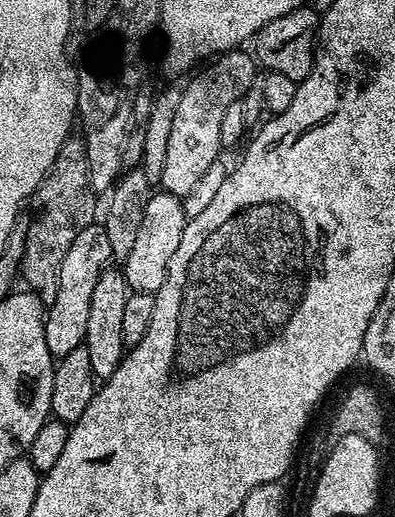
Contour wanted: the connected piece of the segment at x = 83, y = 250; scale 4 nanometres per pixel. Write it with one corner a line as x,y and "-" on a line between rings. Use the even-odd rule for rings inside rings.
97,221
87,225
87,229
83,229
83,233
75,237
75,241
67,244
64,251
65,256
59,259
57,269
55,301
45,312
47,349
54,357
71,353
71,349
84,344
95,281
99,281
99,273
103,273
114,258
110,238
107,237
107,229

